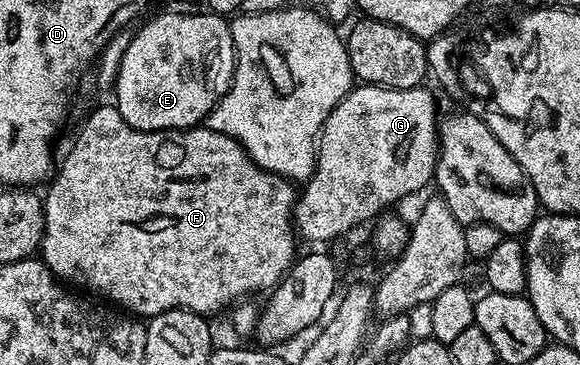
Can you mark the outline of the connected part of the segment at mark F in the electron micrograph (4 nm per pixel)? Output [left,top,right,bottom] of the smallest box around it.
[39,105,299,320]

